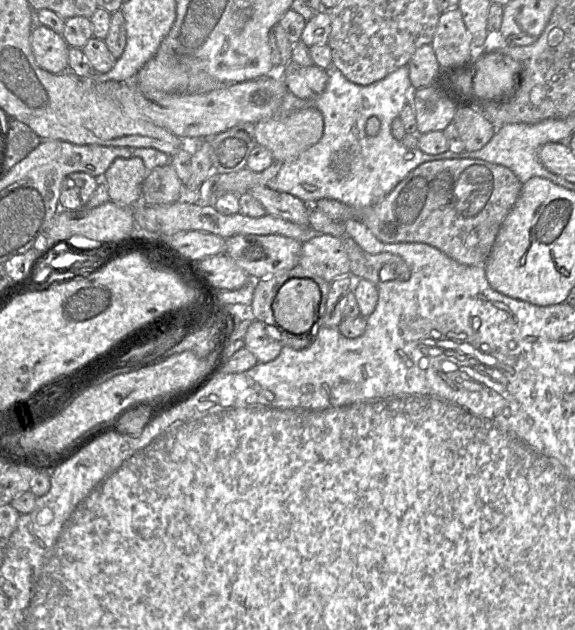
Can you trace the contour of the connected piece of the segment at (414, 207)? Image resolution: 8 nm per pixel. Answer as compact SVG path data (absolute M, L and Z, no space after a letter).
M442 159L416 167L387 196L372 206L356 208L327 198L309 206L334 220L358 220L384 243L426 243L460 264L485 266L501 224L517 201L521 188L522 183L505 166L478 159Z

